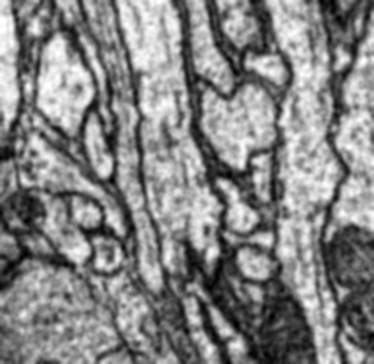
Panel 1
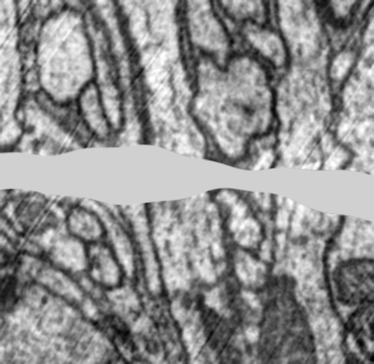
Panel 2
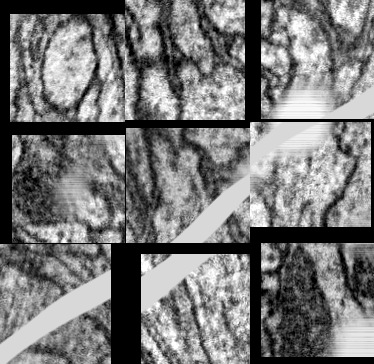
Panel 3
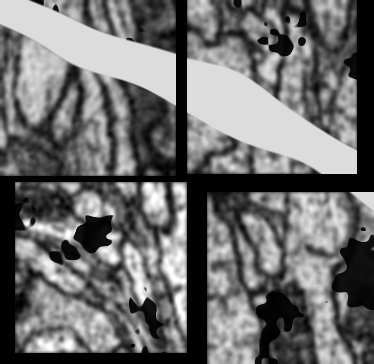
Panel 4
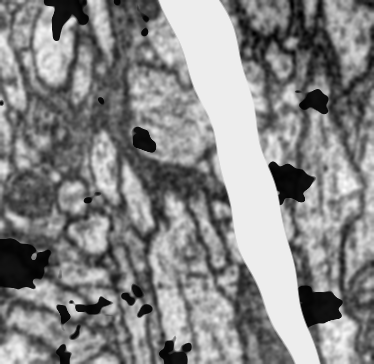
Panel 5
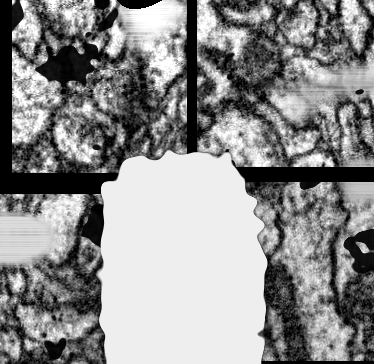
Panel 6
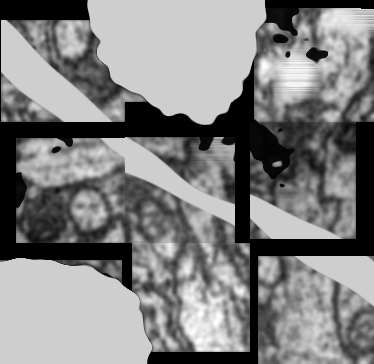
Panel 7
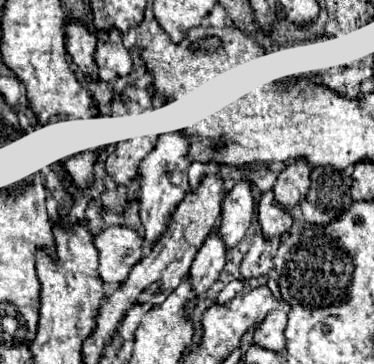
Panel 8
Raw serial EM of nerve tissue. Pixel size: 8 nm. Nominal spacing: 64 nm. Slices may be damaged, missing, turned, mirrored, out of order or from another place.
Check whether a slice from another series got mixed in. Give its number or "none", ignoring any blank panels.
none

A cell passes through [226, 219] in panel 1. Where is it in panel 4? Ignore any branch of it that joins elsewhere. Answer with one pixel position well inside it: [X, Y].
[261, 234]

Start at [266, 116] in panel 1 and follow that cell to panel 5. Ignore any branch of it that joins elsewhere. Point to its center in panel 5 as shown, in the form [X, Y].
[168, 125]

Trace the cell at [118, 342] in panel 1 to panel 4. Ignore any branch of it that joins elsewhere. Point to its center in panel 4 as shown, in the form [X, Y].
[45, 306]

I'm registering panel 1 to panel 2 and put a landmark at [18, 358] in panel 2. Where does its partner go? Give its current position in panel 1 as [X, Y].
[18, 336]

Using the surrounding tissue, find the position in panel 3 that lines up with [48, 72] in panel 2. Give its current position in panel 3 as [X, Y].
[48, 89]

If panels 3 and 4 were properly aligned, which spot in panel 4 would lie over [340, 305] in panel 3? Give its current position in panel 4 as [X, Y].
[327, 338]

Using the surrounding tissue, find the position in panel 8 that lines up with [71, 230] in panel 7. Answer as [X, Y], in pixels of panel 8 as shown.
[309, 208]

